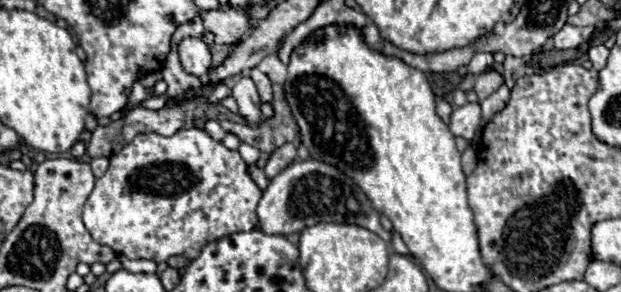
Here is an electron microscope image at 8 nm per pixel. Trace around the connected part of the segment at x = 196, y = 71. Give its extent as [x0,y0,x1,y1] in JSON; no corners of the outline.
[178,37,212,77]

